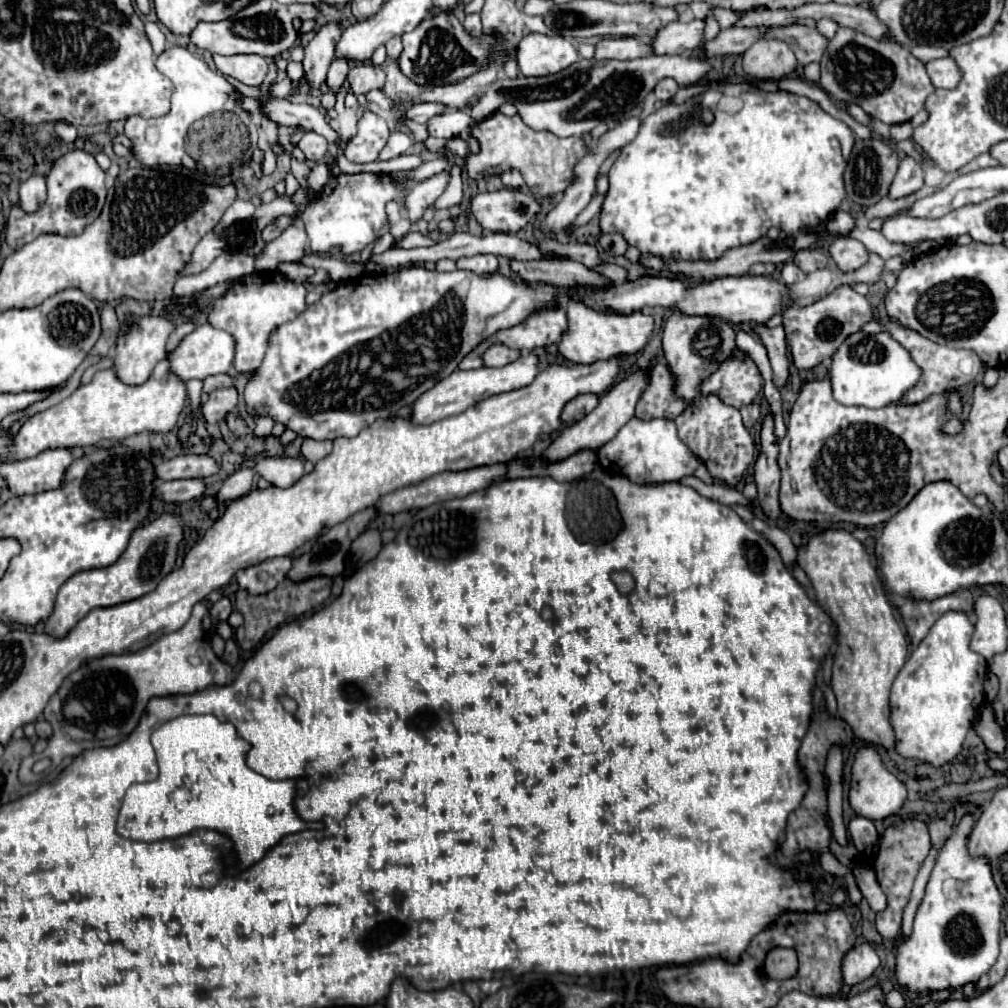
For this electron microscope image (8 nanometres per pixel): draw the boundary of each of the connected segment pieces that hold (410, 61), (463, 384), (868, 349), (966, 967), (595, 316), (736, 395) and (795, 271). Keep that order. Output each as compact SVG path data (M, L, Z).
M451 11L429 13L411 33L403 35L399 67L419 85L449 85L469 77L479 69L485 69L489 63L489 49L503 41L505 39L497 35L473 39L469 33L465 33L463 25Z
M525 353L517 361L505 365L505 367L499 367L499 369L493 369L493 367L481 367L481 369L471 369L471 371L457 369L457 371L453 371L453 375L449 375L447 379L441 379L435 387L425 391L425 395L421 395L413 403L409 419L415 425L429 425L429 423L441 421L445 417L459 415L469 405L473 405L473 403L477 403L481 399L487 399L491 395L513 391L513 389L529 385L535 379L537 373L539 373L539 359L537 359L535 353Z
M857 331L849 335L835 351L829 367L829 381L833 387L833 397L841 405L863 405L863 407L885 407L889 403L899 403L901 395L917 383L921 369L909 359L909 353L889 335L877 333L869 335Z
M973 813L953 827L951 837L939 851L925 895L917 907L913 931L897 947L895 977L913 993L955 989L977 983L999 955L999 929L1003 897L993 881L989 857L971 857L967 839L973 831Z
M571 297L567 303L567 329L563 331L557 347L565 359L573 363L589 365L601 359L611 359L613 355L637 353L647 345L651 331L653 331L653 317L643 311L633 311L629 315L595 311L593 307L585 305L581 299Z
M735 349L713 375L701 381L699 391L717 395L725 405L741 409L755 401L761 387L763 379L755 361L743 349Z
M785 263L783 269L781 269L781 279L787 283L787 285L793 285L795 281L799 281L803 277L801 269L795 265L795 263Z

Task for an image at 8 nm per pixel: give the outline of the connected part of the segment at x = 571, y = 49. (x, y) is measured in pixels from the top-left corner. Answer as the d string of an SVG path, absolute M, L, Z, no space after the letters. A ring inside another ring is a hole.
M531 33L531 35L523 37L517 47L517 63L519 63L519 69L525 77L545 77L545 75L559 73L559 71L567 69L569 65L573 65L577 59L579 59L577 47L573 45L571 39L565 39L561 35L549 37L549 35Z

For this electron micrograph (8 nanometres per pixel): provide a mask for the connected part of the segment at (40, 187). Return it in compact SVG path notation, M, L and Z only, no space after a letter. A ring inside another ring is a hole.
M45 175L29 177L19 189L19 203L25 211L37 211L37 207L41 207L45 199L47 199Z

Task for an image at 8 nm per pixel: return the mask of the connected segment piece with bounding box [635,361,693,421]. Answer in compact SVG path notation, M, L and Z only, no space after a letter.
M665 361L655 363L649 369L649 385L641 393L635 417L649 421L649 419L675 419L693 403L679 397L675 393L675 377Z

